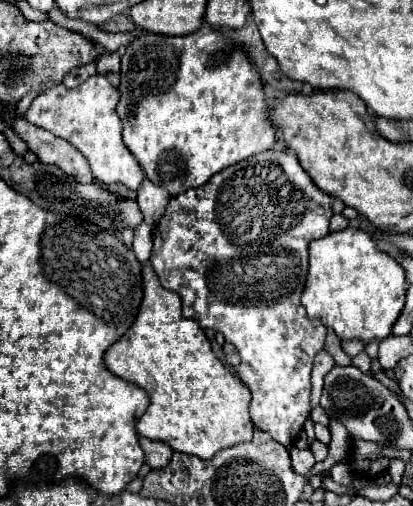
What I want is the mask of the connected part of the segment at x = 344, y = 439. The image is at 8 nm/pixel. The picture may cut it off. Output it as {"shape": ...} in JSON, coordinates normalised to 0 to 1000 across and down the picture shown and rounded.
{"shape":[[[799,826],[797,850],[801,874],[797,877],[794,901],[782,913],[768,913],[743,937],[743,949],[751,951],[760,939],[785,929],[799,929],[806,919],[828,913],[845,885],[850,864],[838,846],[816,828]]]}

